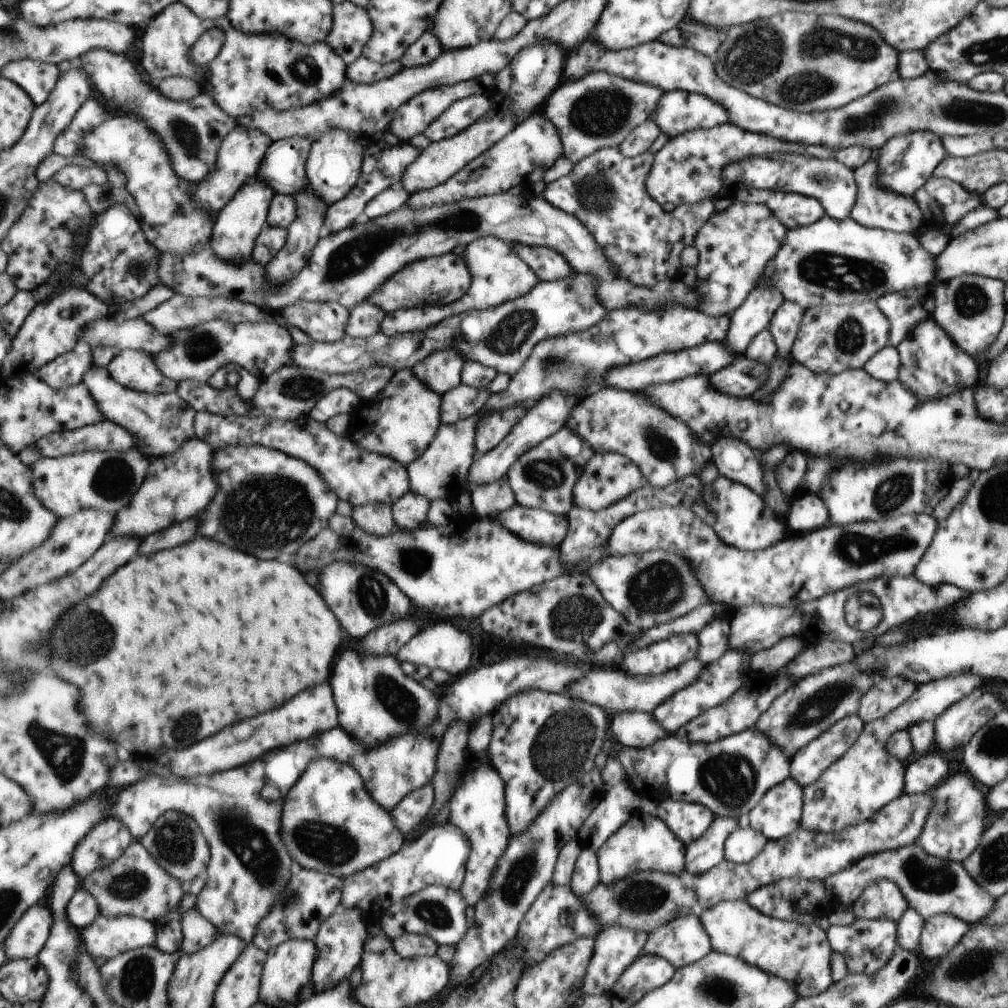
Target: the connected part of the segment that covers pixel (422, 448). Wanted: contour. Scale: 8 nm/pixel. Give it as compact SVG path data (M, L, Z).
M400 370L394 373L376 399L361 401L352 412L346 435L358 448L366 452L382 452L382 456L388 456L408 466L424 455L429 444L436 438L442 423L443 402L442 396L428 388L422 380L418 380L412 370Z

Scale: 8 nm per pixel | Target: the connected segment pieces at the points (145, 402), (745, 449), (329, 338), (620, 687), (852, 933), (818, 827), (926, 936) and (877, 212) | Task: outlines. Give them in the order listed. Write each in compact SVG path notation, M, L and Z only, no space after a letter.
M96 365L88 370L84 382L90 386L90 392L93 392L100 408L108 416L108 421L117 421L124 428L130 429L138 440L142 440L141 451L149 458L157 459L162 454L178 452L186 440L198 438L196 417L199 411L190 402L186 402L178 391L157 395L132 390L116 382L108 368L98 368Z
M728 436L716 438L712 445L713 461L724 478L745 484L762 498L766 496L764 474L760 464L761 452L752 450L746 442L738 438Z
M299 301L278 314L288 320L288 326L304 330L314 341L331 343L346 336L349 311L339 302Z
M700 659L689 660L680 667L672 668L668 672L658 675L632 676L619 667L596 668L590 667L588 674L570 686L566 686L566 695L574 700L582 700L586 704L596 704L600 708L606 708L608 712L642 711L653 714L654 710L664 700L668 700L672 694L684 690L686 686L692 686L700 672L706 670L707 665Z
M856 919L850 925L832 925L826 930L833 952L845 958L849 974L872 976L892 960L897 946L897 922L888 919Z
M959 674L931 680L917 686L917 692L906 703L902 703L888 715L866 723L857 742L844 756L834 763L816 783L803 788L803 807L800 827L808 832L830 834L868 822L876 812L881 811L905 792L905 765L890 756L888 742L895 732L904 730L909 724L935 721L953 703L964 699L978 688L988 688L988 680L974 674Z
M952 914L931 916L924 921L917 952L926 963L939 960L965 938L970 927Z
M878 154L855 171L857 187L860 191L851 217L858 221L858 224L896 233L911 234L917 238L924 234L925 216L922 214L922 209L918 206L917 200L912 196L902 196L902 194L896 194L892 190L886 190L878 184Z

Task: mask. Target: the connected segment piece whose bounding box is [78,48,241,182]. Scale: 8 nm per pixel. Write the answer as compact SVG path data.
M104 48L88 52L78 64L92 75L95 88L102 93L106 101L116 104L128 114L132 112L138 118L144 118L144 122L154 128L154 132L164 140L176 172L184 180L200 182L218 170L220 150L224 141L241 124L238 117L222 110L210 94L203 92L190 102L170 100L166 94L162 94L148 80L142 78L142 72L127 55L116 54Z

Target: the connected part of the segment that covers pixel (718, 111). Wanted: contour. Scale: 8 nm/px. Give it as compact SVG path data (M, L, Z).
M675 90L664 91L650 120L671 139L688 130L720 126L728 116L728 110L709 96Z

